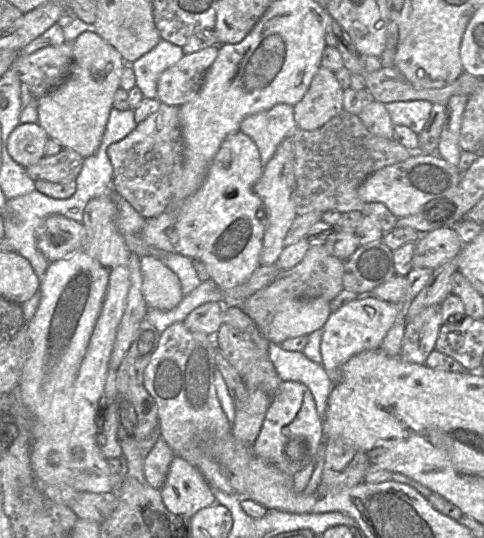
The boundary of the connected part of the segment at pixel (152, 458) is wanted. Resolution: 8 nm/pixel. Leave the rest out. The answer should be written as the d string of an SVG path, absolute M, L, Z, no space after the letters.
M158 438L144 461L144 476L151 487L155 489L163 487L174 456L167 443Z

